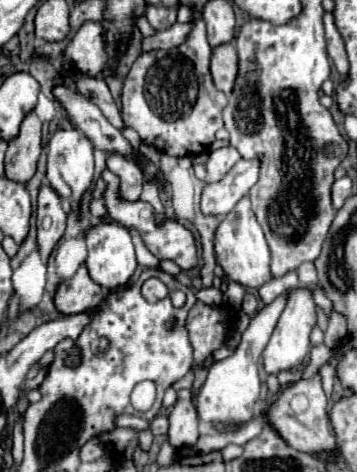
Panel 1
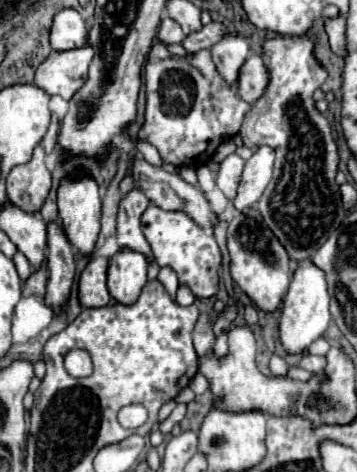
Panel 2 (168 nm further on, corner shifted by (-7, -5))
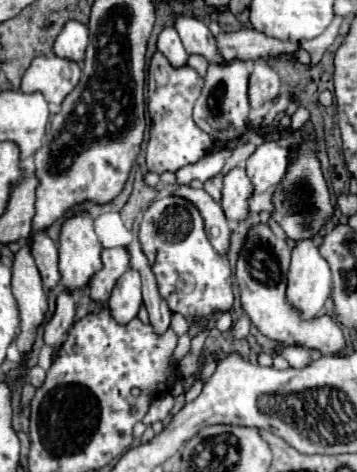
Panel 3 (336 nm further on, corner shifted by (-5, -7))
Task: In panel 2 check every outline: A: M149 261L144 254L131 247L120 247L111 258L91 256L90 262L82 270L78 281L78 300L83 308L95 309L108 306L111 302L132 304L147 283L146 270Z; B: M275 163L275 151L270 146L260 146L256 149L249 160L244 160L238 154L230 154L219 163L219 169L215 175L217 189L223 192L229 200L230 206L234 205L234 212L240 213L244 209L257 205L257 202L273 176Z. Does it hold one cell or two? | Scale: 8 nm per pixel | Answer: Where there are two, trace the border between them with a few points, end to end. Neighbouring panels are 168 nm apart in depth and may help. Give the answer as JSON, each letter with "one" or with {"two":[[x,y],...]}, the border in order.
{"A":{"two":[[109,258],[106,268],[106,286],[112,301]]},"B":{"two":[[245,160],[235,195],[229,202]]}}

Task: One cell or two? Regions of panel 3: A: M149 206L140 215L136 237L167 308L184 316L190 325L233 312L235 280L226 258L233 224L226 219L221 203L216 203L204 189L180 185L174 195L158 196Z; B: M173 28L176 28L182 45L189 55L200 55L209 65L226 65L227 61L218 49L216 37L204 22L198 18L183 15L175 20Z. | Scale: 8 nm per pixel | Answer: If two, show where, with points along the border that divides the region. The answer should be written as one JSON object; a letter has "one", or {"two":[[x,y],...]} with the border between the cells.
{"A":{"two":[[174,195],[185,197],[199,211],[209,243],[217,253],[225,258]]},"B":"one"}

